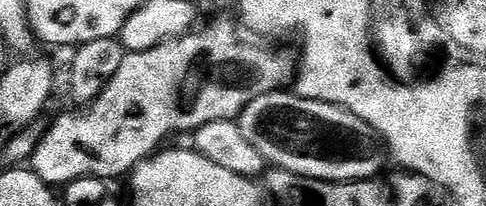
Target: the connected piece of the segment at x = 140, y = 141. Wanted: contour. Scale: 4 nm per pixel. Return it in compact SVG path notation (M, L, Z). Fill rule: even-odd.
M216 19L213 23L208 23L204 28L187 31L185 35L180 35L176 39L168 39L165 43L159 43L154 49L146 49L145 51L133 51L125 54L122 65L118 65L118 73L114 73L114 77L106 85L106 89L95 99L91 105L79 115L76 111L68 111L65 115L60 115L48 127L48 132L42 135L37 142L36 149L32 153L30 160L31 170L46 184L67 185L70 181L81 179L83 175L93 175L99 179L107 179L116 181L119 175L127 176L136 164L149 158L161 146L160 143L167 135L172 135L175 131L188 131L194 133L202 125L206 125L210 121L222 121L223 119L235 120L246 109L246 105L250 105L250 101L254 101L258 97L262 97L266 93L274 93L275 91L285 90L295 80L298 70L297 60L292 59L292 55L288 51L275 51L275 46L264 45L268 47L255 47L252 43L239 43L240 35L236 32L237 24L231 23L228 19Z

